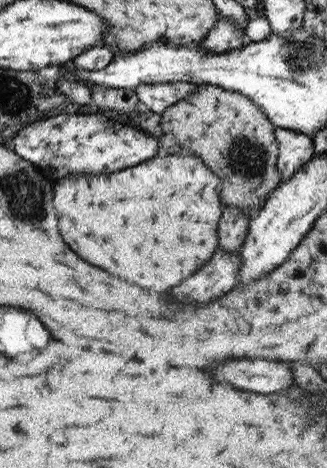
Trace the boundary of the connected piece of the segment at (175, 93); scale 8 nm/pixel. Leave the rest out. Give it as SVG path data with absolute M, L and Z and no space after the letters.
M170 82L162 84L144 84L136 86L134 93L140 102L140 106L146 113L161 113L164 108L174 104L176 100L186 98L196 90L196 83Z

